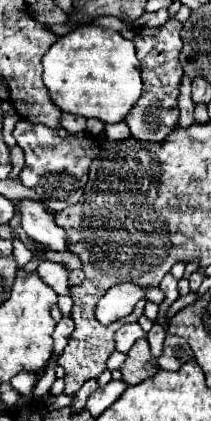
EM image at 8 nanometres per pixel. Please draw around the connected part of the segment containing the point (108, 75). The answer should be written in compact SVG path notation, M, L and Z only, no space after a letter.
M80 25L58 41L42 57L44 85L52 101L72 115L96 117L104 123L118 123L130 113L142 93L142 71L132 41L112 29Z

